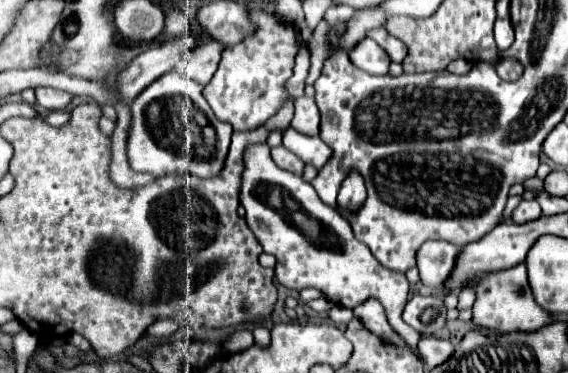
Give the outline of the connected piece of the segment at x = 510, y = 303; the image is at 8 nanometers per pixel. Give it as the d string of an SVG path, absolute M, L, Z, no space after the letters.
M525 264L513 266L509 270L485 274L477 284L477 300L473 304L473 322L483 328L483 330L493 330L493 332L513 332L513 330L537 330L545 324L551 322L549 314L537 306L533 300L531 288L527 284L527 270Z

